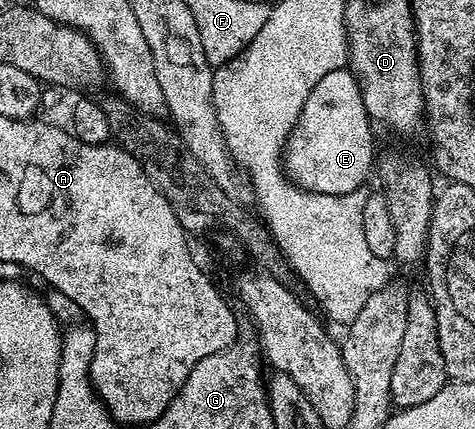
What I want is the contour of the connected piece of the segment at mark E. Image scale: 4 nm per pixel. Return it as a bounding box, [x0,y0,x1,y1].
[284,69,376,197]

